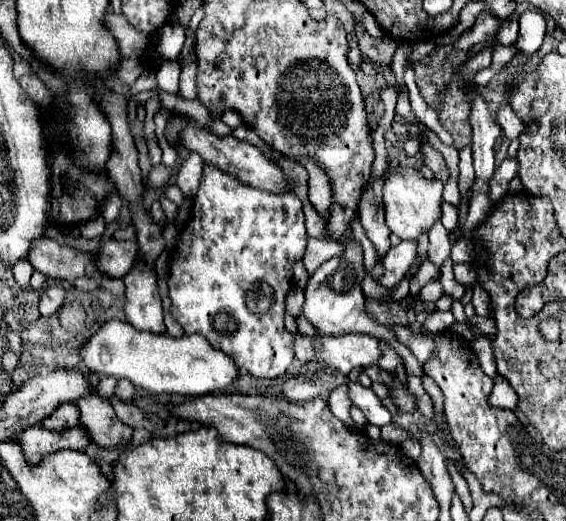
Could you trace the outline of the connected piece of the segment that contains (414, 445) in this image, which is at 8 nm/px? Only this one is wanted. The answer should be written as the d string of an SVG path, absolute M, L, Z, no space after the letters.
M407 439L401 444L403 453L412 461L416 462L421 454L420 442L416 439Z

